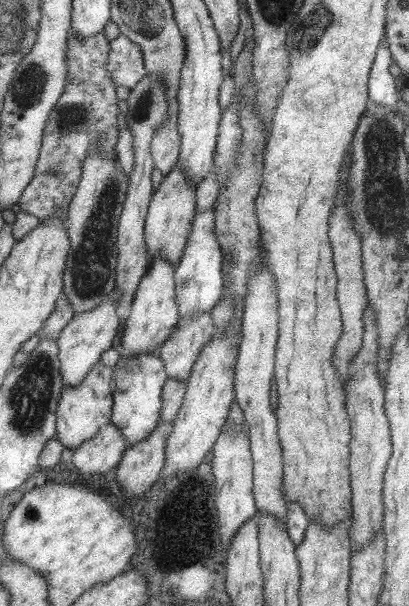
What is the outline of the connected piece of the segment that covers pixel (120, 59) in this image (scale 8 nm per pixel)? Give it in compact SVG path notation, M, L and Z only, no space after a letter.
M125 35L109 41L107 71L117 86L131 90L146 75L140 47Z

